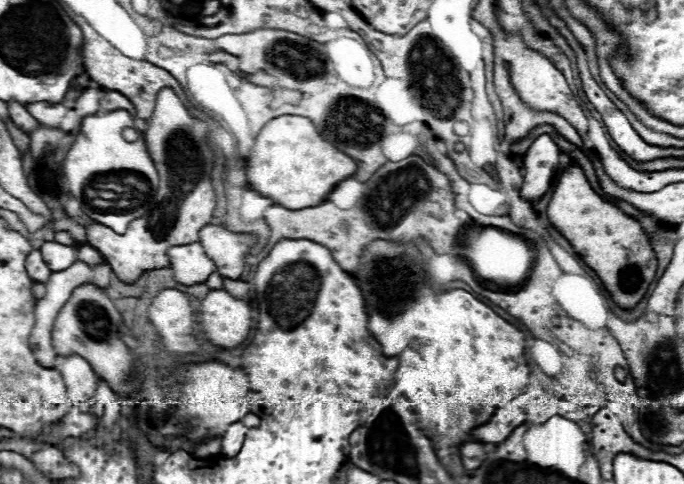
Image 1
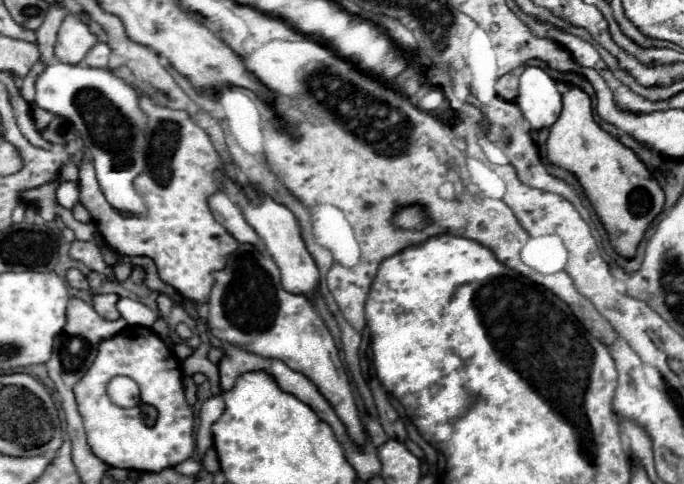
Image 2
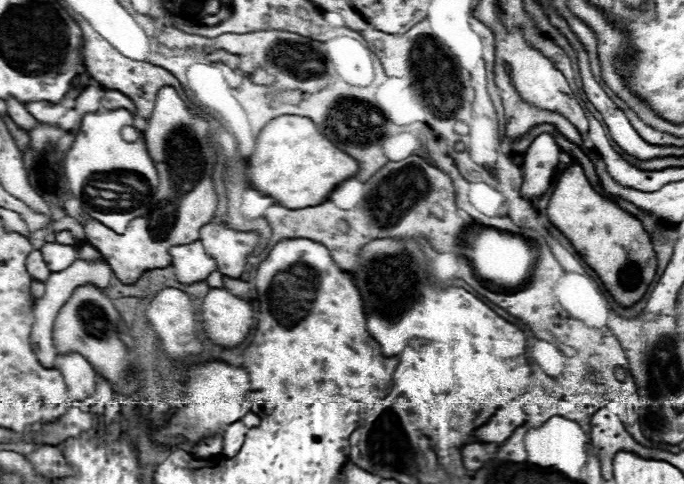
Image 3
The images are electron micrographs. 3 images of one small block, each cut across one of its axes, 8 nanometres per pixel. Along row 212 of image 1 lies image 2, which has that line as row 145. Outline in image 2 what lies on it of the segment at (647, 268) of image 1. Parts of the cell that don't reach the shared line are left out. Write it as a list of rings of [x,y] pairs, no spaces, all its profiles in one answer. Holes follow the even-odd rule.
[[[570,86],[562,96],[562,112],[550,126],[548,160],[576,174],[590,204],[608,230],[612,246],[618,254],[632,258],[646,228],[664,206],[664,192],[640,158],[594,122],[590,96],[578,86]]]

